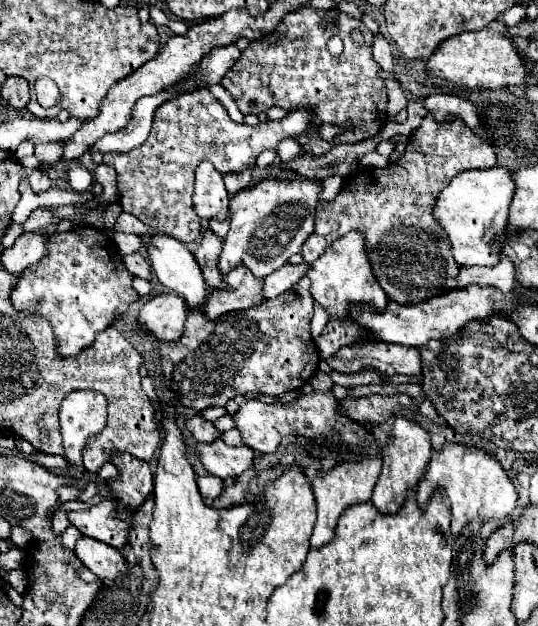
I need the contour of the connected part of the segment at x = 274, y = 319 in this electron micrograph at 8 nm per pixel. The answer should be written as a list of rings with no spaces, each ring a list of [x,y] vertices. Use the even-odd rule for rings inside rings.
[[[304,276],[294,290],[276,296],[272,300],[264,300],[254,308],[228,312],[216,320],[200,318],[200,312],[190,312],[184,322],[184,334],[178,342],[158,344],[162,374],[172,392],[180,396],[180,404],[204,410],[208,406],[224,406],[230,398],[244,392],[260,392],[268,396],[282,396],[286,390],[302,388],[316,372],[318,372],[318,348],[310,336],[310,320],[312,320],[312,304],[310,296],[310,278]]]

